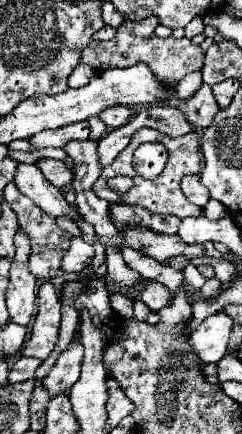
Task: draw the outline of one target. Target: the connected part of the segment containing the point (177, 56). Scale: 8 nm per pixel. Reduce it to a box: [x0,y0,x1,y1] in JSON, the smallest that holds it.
[81,17,203,83]

